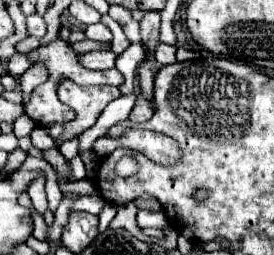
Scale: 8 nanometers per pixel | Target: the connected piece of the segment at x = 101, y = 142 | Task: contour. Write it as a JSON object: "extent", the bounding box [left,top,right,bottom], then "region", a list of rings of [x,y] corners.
{"extent":[93,137,117,155],"region":[[[99,137],[97,141],[95,141],[95,145],[93,145],[93,149],[95,149],[95,153],[97,155],[109,155],[113,149],[117,149],[117,139],[111,139],[111,137]]]}

